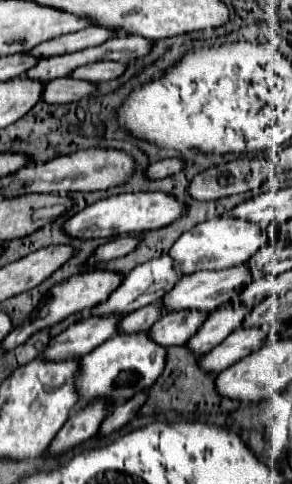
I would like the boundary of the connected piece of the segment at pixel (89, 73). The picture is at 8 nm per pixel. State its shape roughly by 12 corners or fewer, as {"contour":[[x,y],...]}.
{"contour":[[99,61],[77,67],[71,77],[101,83],[119,77],[125,63]]}

